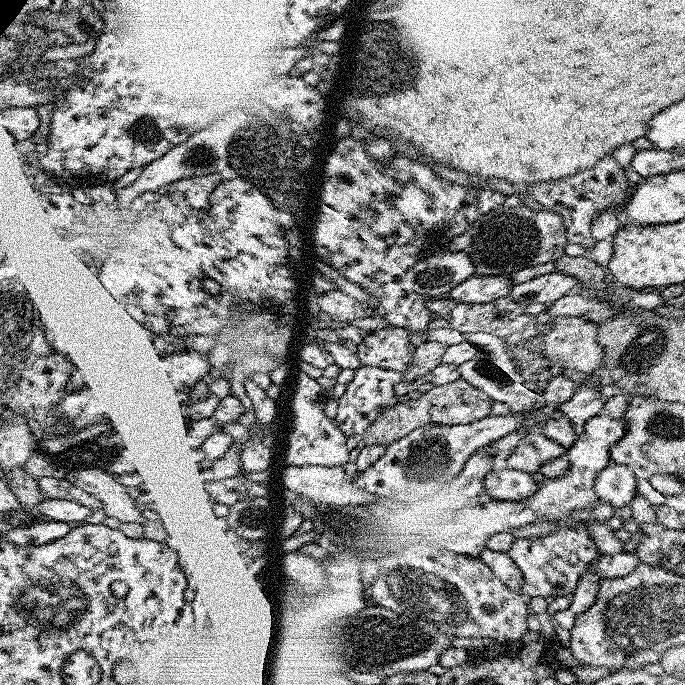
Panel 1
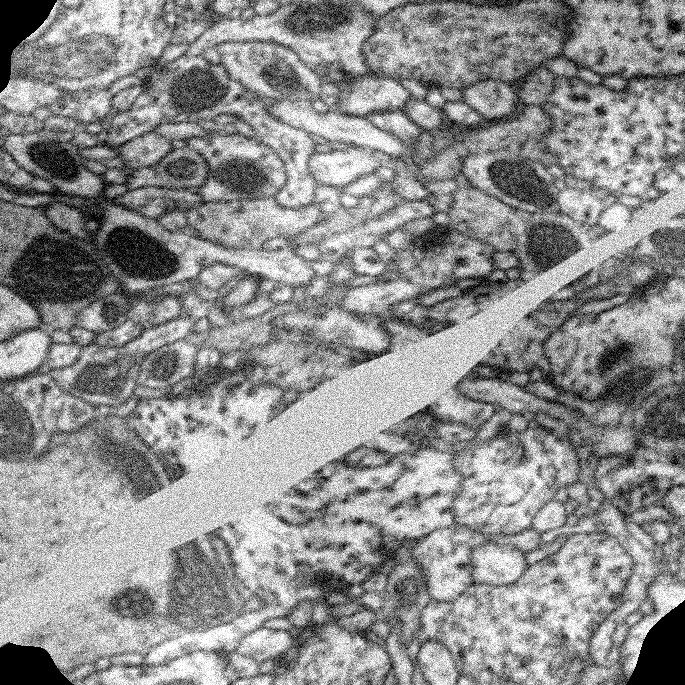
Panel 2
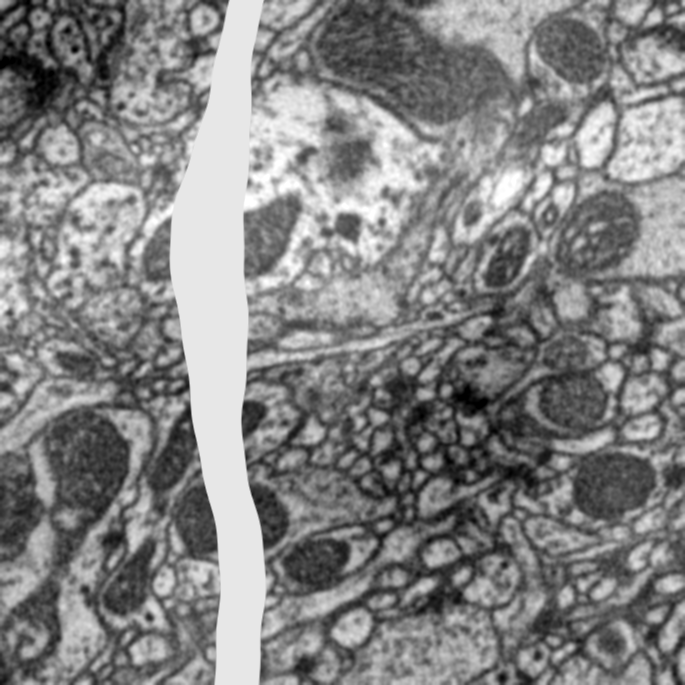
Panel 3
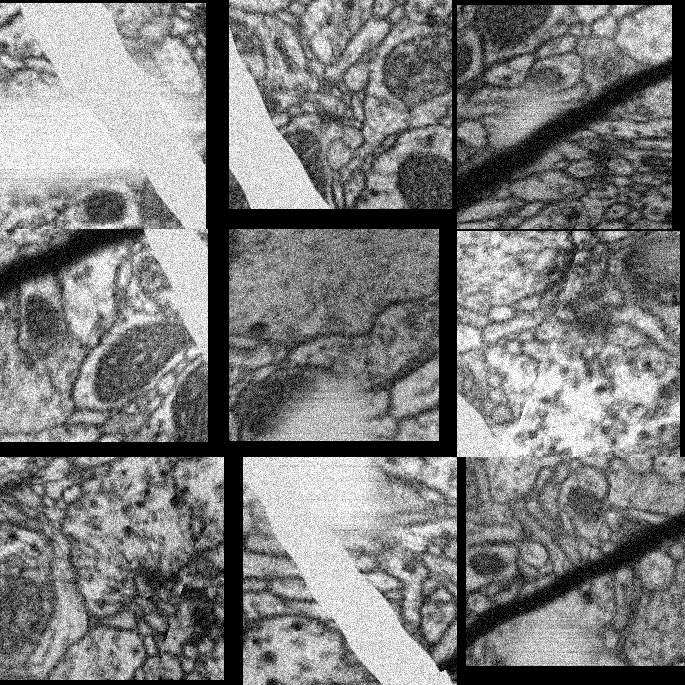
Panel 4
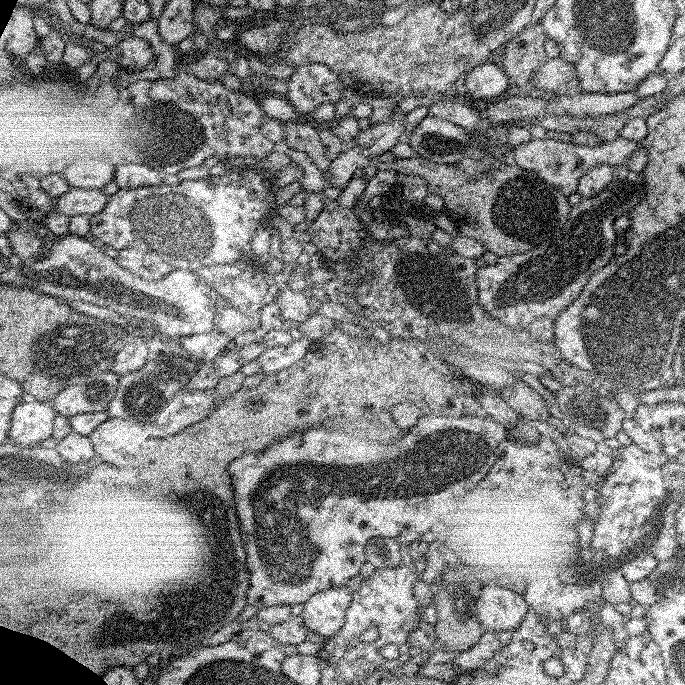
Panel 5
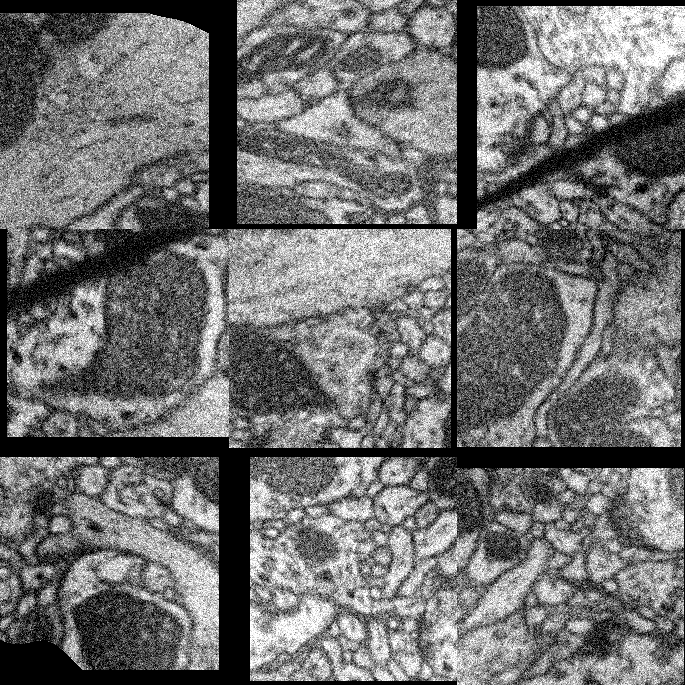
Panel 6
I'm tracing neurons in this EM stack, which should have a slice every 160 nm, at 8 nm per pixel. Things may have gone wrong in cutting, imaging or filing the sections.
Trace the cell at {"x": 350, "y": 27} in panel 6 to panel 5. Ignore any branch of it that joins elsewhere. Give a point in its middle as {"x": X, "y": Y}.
{"x": 129, "y": 443}

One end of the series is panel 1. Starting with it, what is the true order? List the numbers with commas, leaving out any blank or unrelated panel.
1, 4, 2, 3, 5, 6

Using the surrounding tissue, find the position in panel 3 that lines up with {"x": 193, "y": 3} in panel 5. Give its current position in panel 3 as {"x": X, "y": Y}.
{"x": 633, "y": 614}

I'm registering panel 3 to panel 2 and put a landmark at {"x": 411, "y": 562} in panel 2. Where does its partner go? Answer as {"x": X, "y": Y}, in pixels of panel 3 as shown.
{"x": 136, "y": 200}

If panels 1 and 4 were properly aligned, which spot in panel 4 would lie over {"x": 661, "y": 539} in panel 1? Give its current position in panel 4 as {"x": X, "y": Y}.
{"x": 666, "y": 201}

